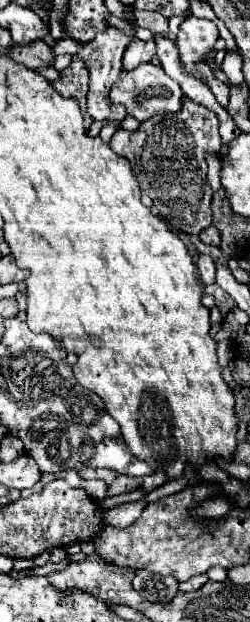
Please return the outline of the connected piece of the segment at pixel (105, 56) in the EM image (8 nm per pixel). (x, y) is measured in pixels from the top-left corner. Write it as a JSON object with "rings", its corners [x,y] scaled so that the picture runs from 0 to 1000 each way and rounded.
{"rings":[[[436,43],[436,50],[404,50],[380,56],[372,69],[292,69],[292,63],[244,63],[228,69],[228,76],[212,76],[220,88],[244,85],[284,85],[284,88],[324,88],[324,95],[340,95],[340,105],[356,108],[356,150],[348,150],[348,169],[356,169],[356,182],[380,195],[404,191],[436,191],[436,195],[492,195],[508,178],[492,172],[468,172],[460,166],[436,166],[436,140],[452,140],[452,133],[476,127],[484,114],[492,114],[492,85],[508,79],[508,72],[540,63],[532,56],[500,56],[484,47],[468,43]]]}

